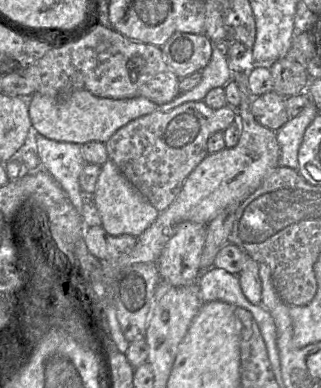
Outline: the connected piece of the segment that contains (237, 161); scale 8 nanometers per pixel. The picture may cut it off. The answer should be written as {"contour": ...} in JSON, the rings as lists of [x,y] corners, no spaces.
{"contour":[[[248,48],[239,59],[228,58],[228,66],[240,92],[240,104],[237,108],[241,136],[234,148],[208,154],[188,175],[183,188],[173,203],[161,211],[152,225],[138,238],[136,245],[116,259],[104,263],[104,285],[108,294],[106,317],[113,342],[118,351],[125,354],[129,343],[124,338],[117,317],[114,303],[115,278],[126,267],[136,263],[157,263],[157,260],[168,239],[174,234],[174,229],[182,222],[193,222],[208,225],[225,208],[233,204],[242,204],[253,194],[267,178],[279,167],[280,146],[276,138],[276,131],[270,130],[256,121],[251,106],[255,99],[249,89],[249,75],[254,68],[266,66],[270,69],[273,62],[256,62],[253,59],[252,48]]]}

